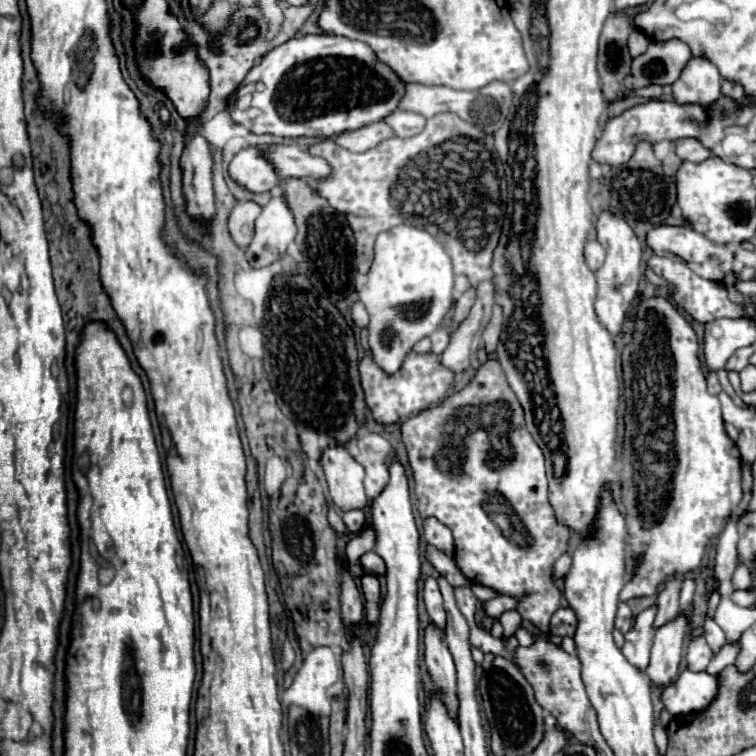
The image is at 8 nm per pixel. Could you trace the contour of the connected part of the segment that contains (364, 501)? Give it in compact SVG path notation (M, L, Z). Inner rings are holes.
M330 446L324 452L320 464L326 476L328 494L338 510L348 512L368 506L368 496L364 490L364 468L346 452L344 446Z

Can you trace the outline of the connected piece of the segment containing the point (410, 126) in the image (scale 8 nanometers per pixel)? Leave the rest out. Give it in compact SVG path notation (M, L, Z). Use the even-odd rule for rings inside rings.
M396 110L394 114L390 114L386 118L386 122L394 128L394 132L400 136L400 138L406 138L406 136L414 136L418 134L424 124L426 124L426 118L422 114L412 114L412 112L404 112L404 110Z

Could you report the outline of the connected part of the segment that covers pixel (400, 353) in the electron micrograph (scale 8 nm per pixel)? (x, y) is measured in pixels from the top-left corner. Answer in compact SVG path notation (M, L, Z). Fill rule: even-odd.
M400 224L394 230L378 234L374 244L374 262L368 270L368 280L360 290L360 300L370 314L368 344L376 366L386 374L396 374L396 370L400 370L402 360L412 346L430 336L452 308L452 286L452 258L430 232ZM410 304L416 304L418 312L422 310L414 320L406 314ZM384 334L388 334L388 338L384 338Z

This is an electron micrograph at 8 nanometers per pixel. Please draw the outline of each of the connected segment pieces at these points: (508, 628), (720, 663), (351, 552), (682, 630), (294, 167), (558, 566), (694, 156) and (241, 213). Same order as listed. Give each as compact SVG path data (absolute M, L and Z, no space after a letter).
M506 610L498 620L500 620L502 628L504 628L504 638L510 638L516 632L516 628L520 626L520 622L522 622L522 618L520 618L520 614L516 610Z
M728 642L714 658L712 658L712 662L708 664L708 672L710 674L718 674L724 666L728 666L728 664L732 664L734 660L736 660L736 654L740 652L740 642Z
M368 528L356 536L350 538L348 546L346 546L346 560L348 560L348 566L354 568L354 564L360 560L360 556L368 550L372 550L376 544L376 532L374 528Z
M678 614L678 618L660 626L654 634L650 664L646 666L644 674L658 688L672 684L680 672L682 646L688 636L686 624L688 624L688 618L684 614Z
M272 146L268 148L268 158L276 166L276 170L288 178L294 176L324 180L332 174L332 166L328 166L324 158L308 154L308 150L302 150L298 146Z
M562 554L562 556L556 560L556 564L554 564L554 578L562 578L562 576L568 572L570 562L572 562L572 558L570 558L568 554Z
M684 138L680 140L680 144L676 146L676 154L682 158L682 160L688 160L688 162L704 162L708 158L712 158L712 150L708 150L700 140L696 138Z
M242 200L234 206L228 226L230 226L230 234L238 246L250 244L252 234L254 234L254 220L260 214L260 210L262 210L262 206L252 200Z

